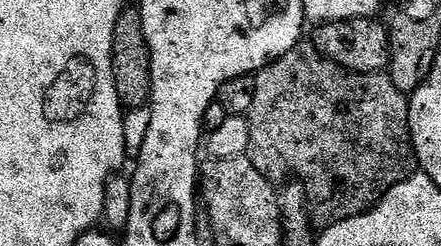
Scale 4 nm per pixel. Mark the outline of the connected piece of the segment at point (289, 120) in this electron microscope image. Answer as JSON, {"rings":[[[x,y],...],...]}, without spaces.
{"rings":[[[303,42],[259,69],[254,81],[253,106],[246,115],[249,126],[247,156],[255,169],[272,182],[294,177],[303,187],[311,223],[316,229],[331,228],[370,211],[391,188],[408,180],[416,171],[409,96],[393,86],[390,75],[351,72],[326,60],[314,43]]]}

